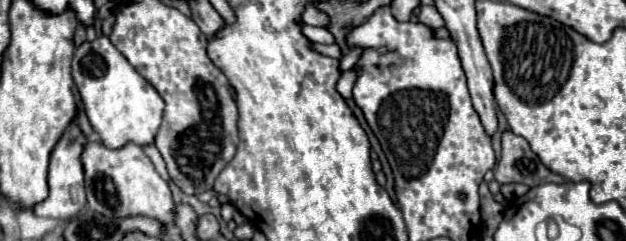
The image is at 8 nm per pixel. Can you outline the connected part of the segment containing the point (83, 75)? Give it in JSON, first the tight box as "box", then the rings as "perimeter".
{"box":[71,36,165,150],"perimeter":[[[107,36],[83,42],[75,50],[71,76],[81,94],[87,118],[107,148],[119,150],[129,142],[137,146],[151,146],[155,142],[157,130],[163,122],[165,104],[157,90],[135,72]]]}

